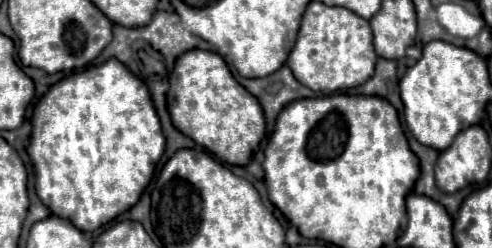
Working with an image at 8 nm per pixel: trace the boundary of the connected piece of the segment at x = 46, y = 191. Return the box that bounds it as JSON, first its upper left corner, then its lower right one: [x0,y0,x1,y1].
[27,58,165,232]

